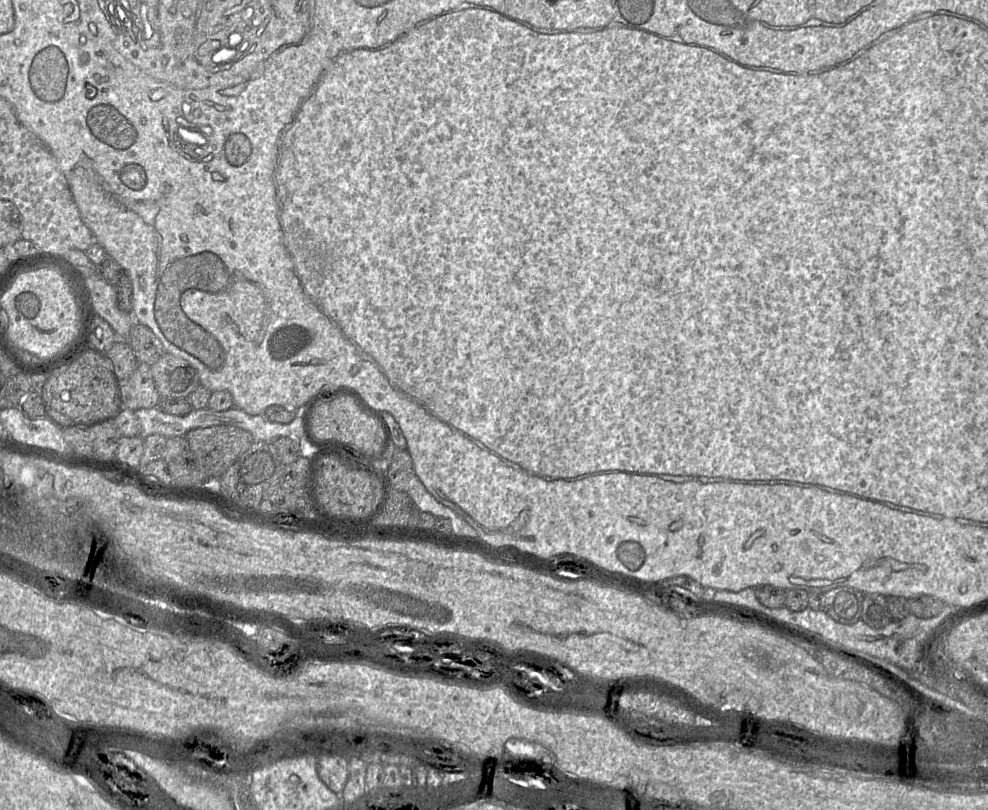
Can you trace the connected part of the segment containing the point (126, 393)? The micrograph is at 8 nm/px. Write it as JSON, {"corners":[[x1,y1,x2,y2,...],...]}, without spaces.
{"corners":[[139,363,131,375,119,384,126,409,137,410,159,405,161,397,155,386,150,364]]}

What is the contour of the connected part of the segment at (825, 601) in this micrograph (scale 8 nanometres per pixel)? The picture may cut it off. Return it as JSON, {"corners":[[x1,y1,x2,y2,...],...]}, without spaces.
{"corners":[[834,587,821,593,821,610,834,621,853,624,861,618,862,592,850,587]]}

